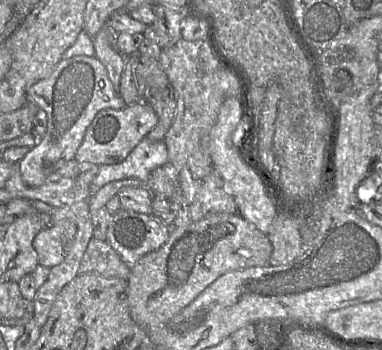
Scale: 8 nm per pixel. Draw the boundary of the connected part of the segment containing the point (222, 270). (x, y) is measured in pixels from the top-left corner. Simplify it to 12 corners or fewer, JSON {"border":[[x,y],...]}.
{"border":[[240,214],[171,228],[130,270],[133,321],[160,329],[220,276],[271,266]]}

